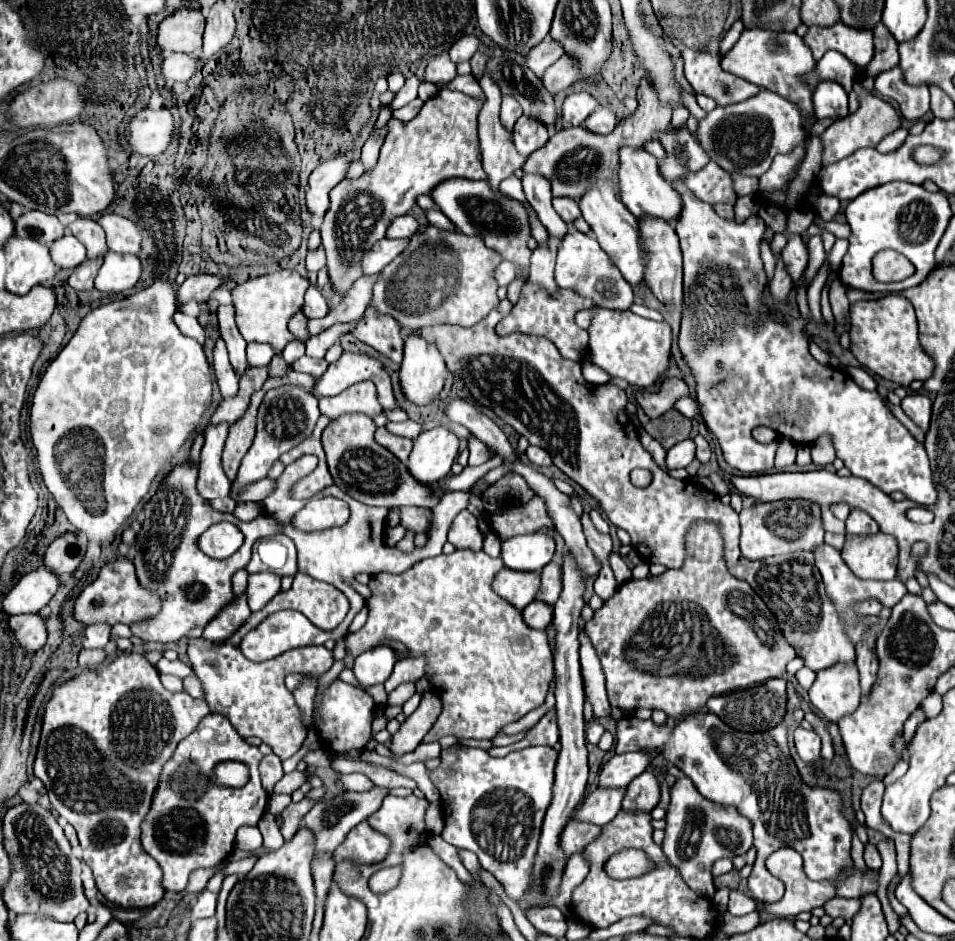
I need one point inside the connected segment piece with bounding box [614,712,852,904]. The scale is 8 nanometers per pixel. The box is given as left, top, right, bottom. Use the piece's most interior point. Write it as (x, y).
(754, 772)

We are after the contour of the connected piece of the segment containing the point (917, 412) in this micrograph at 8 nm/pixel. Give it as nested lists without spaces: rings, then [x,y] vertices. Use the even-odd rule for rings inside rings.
[[[908,394],[906,398],[902,398],[902,410],[906,412],[906,416],[910,416],[918,428],[922,432],[928,432],[928,424],[930,424],[930,414],[932,414],[932,402],[928,396],[924,394]]]

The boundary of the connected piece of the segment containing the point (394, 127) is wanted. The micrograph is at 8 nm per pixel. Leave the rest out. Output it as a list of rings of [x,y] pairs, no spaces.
[[[440,90],[434,98],[424,102],[410,122],[390,118],[376,168],[356,180],[342,180],[332,188],[330,208],[320,232],[328,256],[328,272],[336,280],[334,284],[340,296],[362,276],[358,264],[360,252],[382,240],[390,222],[416,204],[416,196],[430,194],[432,188],[446,178],[486,178],[478,146],[478,114],[482,104],[482,100],[462,92]]]

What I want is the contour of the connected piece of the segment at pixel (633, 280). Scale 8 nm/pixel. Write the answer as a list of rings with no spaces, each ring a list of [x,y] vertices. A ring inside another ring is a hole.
[[[600,180],[592,192],[586,192],[578,200],[582,218],[588,222],[590,230],[594,232],[598,244],[602,250],[612,258],[612,262],[618,266],[622,276],[632,284],[638,286],[644,282],[644,258],[642,258],[642,248],[638,244],[638,220],[632,216],[632,212],[616,198],[616,186],[608,184],[608,180]]]

